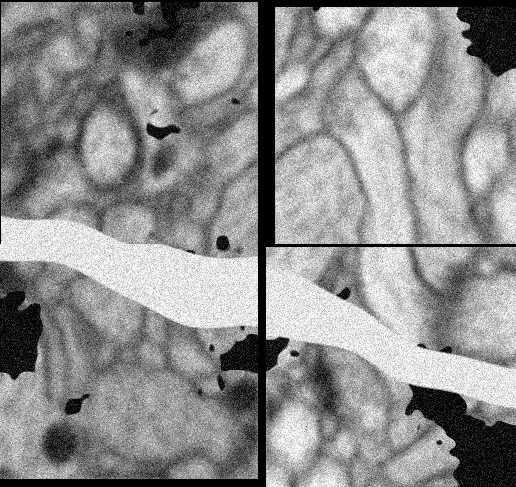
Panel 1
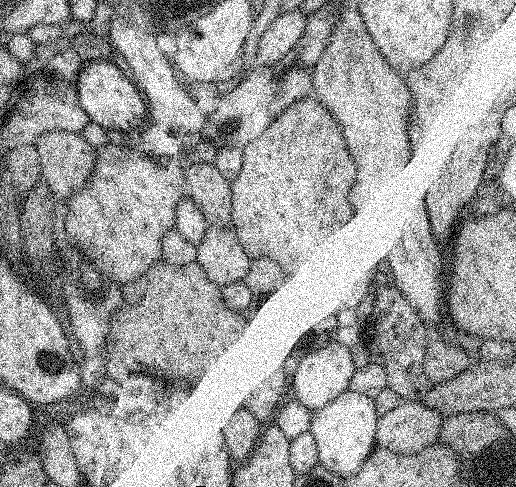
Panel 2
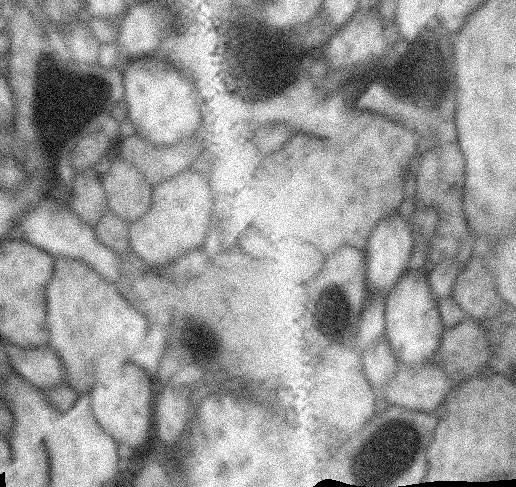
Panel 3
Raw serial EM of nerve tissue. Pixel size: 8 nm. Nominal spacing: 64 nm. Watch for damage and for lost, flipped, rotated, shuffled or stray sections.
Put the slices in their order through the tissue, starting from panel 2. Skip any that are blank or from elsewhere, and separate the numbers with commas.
2, 1, 3

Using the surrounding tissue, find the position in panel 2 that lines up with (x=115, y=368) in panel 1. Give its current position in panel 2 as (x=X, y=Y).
(x=127, y=302)

